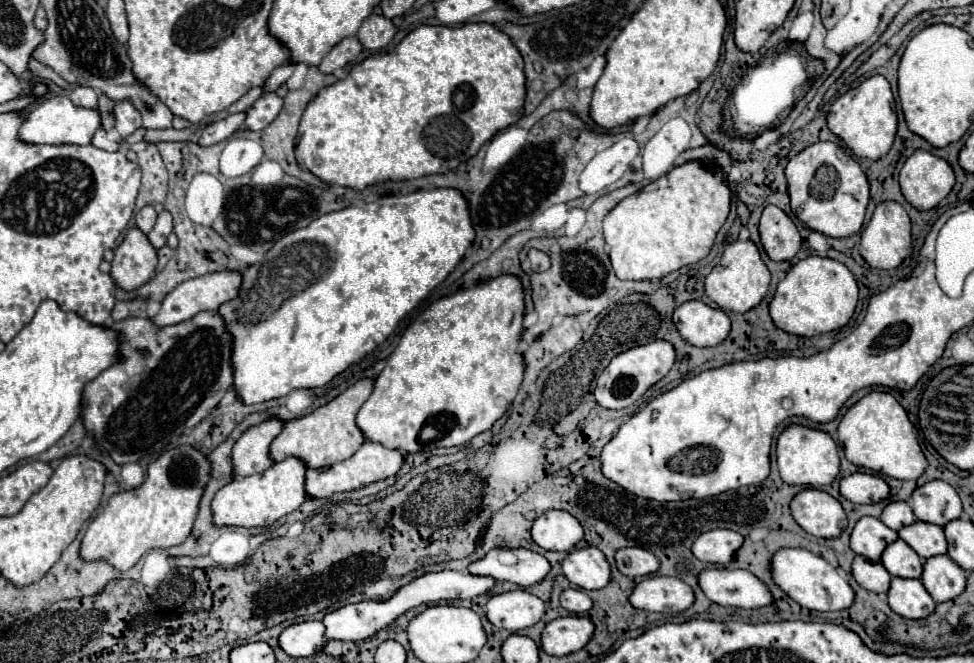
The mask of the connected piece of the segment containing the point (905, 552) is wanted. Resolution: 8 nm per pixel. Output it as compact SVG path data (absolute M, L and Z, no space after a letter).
M903 540L893 542L893 546L885 548L883 562L881 562L891 576L899 578L921 578L923 562L917 552Z

